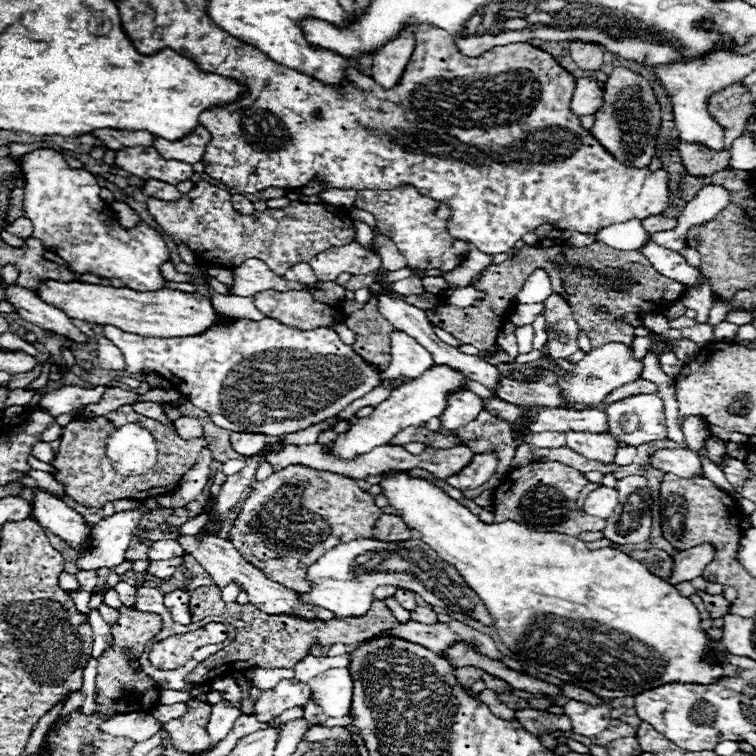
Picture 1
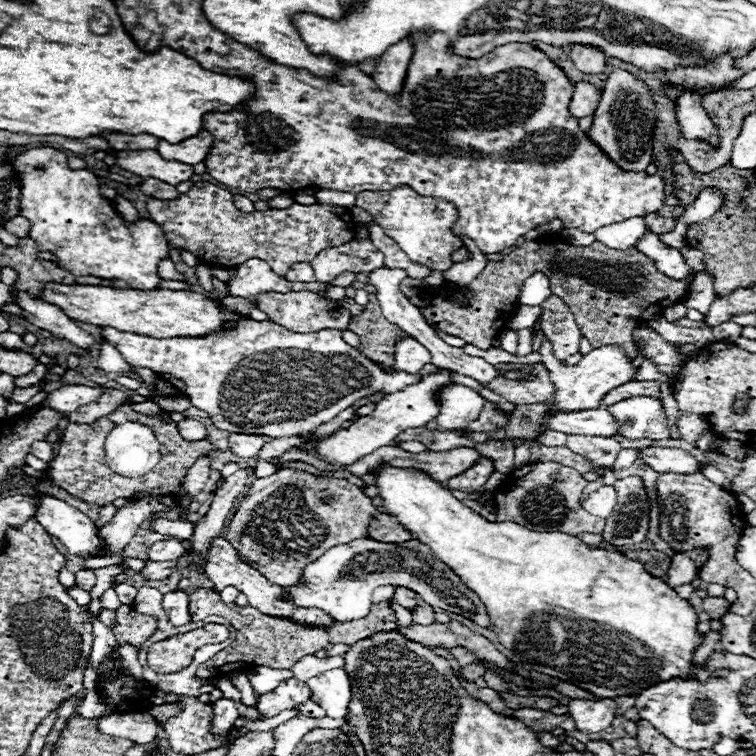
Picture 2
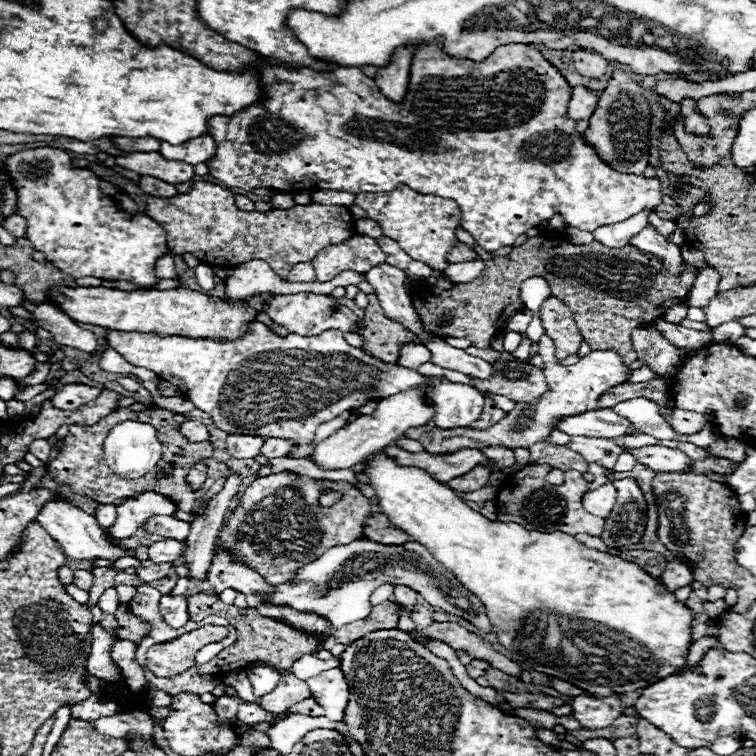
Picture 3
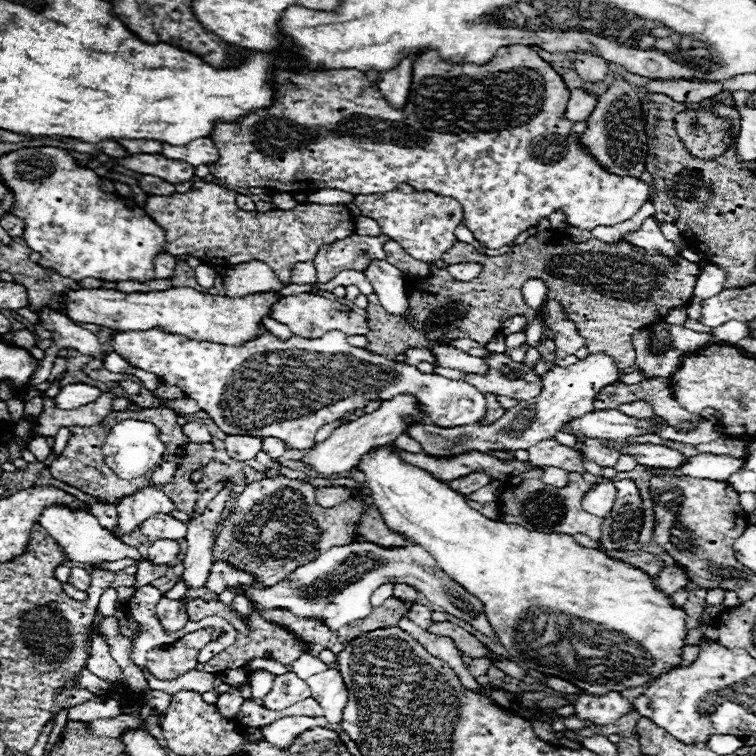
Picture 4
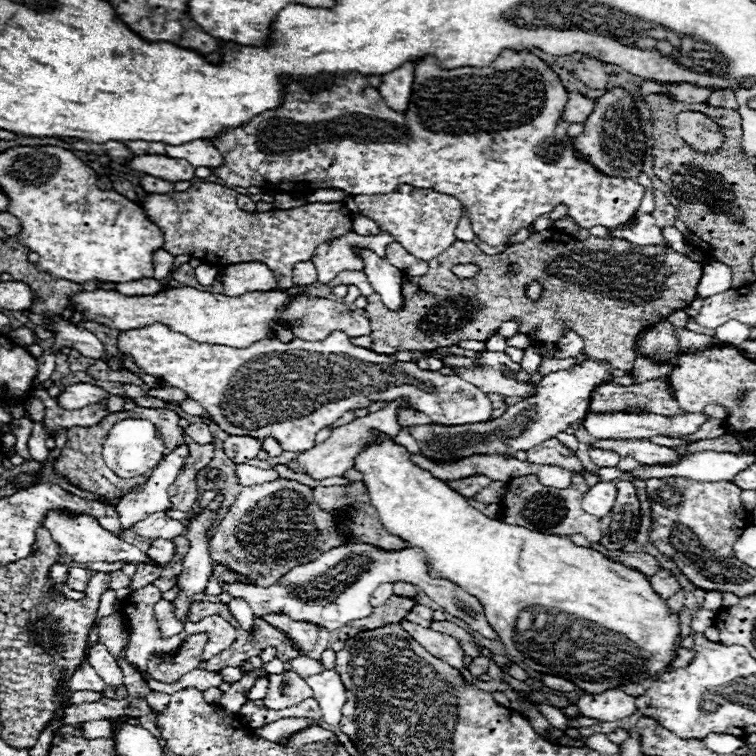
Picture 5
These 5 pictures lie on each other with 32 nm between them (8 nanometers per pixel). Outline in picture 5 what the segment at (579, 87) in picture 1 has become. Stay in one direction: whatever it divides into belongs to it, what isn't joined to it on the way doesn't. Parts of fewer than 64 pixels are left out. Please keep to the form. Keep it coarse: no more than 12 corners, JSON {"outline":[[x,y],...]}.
{"outline":[[572,92],[562,118],[582,124],[594,110],[594,102]]}

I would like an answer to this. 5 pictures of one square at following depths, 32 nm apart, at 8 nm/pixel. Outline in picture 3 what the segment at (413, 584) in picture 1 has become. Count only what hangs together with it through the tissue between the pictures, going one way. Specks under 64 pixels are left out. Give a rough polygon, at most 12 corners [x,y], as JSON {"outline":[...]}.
{"outline":[[418,542],[334,546],[268,598],[332,628],[382,584],[492,632],[480,598]]}

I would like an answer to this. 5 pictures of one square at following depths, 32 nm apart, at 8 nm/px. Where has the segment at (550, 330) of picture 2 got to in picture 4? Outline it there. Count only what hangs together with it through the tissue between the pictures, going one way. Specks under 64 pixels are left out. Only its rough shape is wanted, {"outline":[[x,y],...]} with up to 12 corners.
{"outline":[[550,302],[550,326],[558,332],[555,357],[575,355],[584,340],[560,310]]}

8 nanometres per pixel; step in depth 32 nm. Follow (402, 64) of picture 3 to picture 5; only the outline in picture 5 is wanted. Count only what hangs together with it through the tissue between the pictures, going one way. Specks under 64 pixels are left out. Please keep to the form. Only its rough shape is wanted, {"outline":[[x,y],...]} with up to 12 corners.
{"outline":[[414,66],[382,76],[384,102],[404,112],[410,104]]}

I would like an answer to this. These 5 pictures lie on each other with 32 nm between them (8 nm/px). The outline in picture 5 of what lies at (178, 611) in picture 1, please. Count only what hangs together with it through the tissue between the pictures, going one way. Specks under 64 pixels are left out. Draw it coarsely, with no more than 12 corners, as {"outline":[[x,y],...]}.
{"outline":[[168,600],[156,602],[154,618],[160,634],[170,638],[182,630]]}

